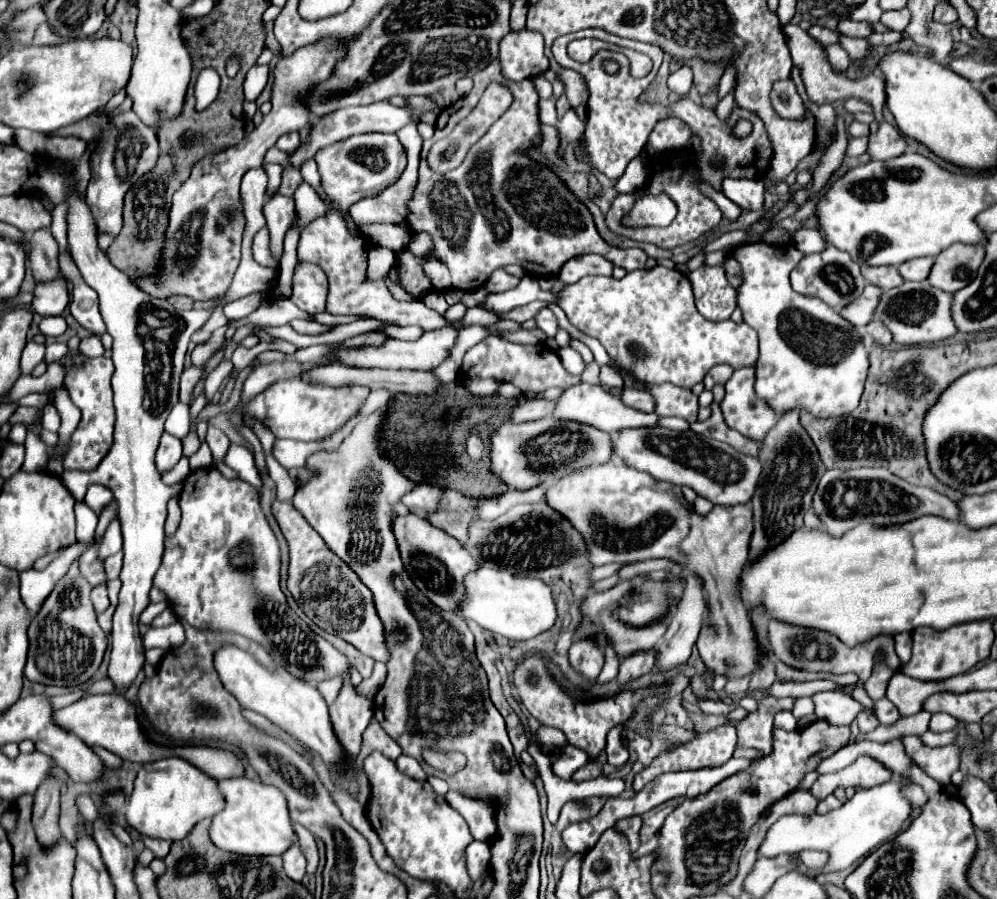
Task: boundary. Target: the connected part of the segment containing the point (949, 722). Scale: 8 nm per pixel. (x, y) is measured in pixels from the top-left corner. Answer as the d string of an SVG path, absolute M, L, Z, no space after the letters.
M938 712L932 715L929 729L934 732L944 732L948 730L953 730L958 724L958 720L951 717L949 714L944 712Z

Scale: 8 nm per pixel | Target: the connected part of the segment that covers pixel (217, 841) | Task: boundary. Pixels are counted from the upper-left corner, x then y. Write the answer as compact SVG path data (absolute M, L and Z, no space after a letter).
M246 777L224 779L218 785L224 793L226 807L212 819L210 827L210 837L216 847L238 855L282 855L294 843L296 833L280 789Z

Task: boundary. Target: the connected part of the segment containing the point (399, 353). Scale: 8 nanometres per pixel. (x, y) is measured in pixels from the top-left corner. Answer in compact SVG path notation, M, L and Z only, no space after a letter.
M436 329L426 331L418 341L398 341L388 339L382 347L364 347L352 351L340 351L338 359L348 367L382 367L382 369L432 369L436 367L450 351L456 339L456 329Z

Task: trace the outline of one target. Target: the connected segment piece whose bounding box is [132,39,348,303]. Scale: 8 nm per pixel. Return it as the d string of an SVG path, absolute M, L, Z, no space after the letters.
M320 41L316 45L308 45L302 47L300 51L296 51L290 57L278 59L276 67L274 67L274 87L272 87L272 111L264 117L264 121L252 131L248 133L238 145L218 153L218 155L208 155L204 159L200 159L194 169L192 175L184 181L184 185L174 193L172 199L172 207L170 207L170 215L168 215L168 231L164 237L164 247L160 253L160 261L158 261L158 269L156 273L150 275L136 275L132 281L136 283L136 287L148 291L148 295L156 295L158 299L168 299L174 295L184 295L190 297L194 301L214 301L220 299L222 295L226 295L226 291L232 285L234 273L240 265L240 241L242 241L242 231L244 231L244 215L236 213L234 223L230 227L224 227L222 231L216 229L216 217L224 211L224 209L236 209L236 205L240 205L240 179L242 175L252 169L252 167L262 167L262 159L266 155L266 151L276 143L276 139L280 135L286 135L288 131L298 131L300 127L304 127L306 123L310 123L312 115L308 113L308 109L302 105L300 97L304 95L304 91L308 91L310 87L314 87L316 83L320 83L322 79L326 79L328 75L332 75L334 65L340 57L344 57L348 51L346 45L336 45L334 41Z

